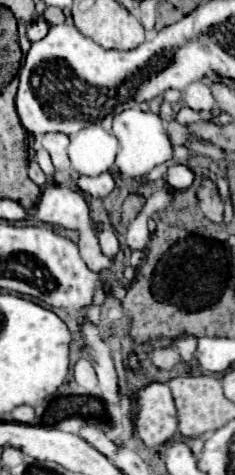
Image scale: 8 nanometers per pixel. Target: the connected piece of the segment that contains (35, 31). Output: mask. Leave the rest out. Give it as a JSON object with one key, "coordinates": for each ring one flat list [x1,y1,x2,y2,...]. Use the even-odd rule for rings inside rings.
{"coordinates":[[40,19,40,21,32,23,32,27,28,29,28,41,30,41,30,43,40,41,40,39,48,33,48,29,50,29,50,25,48,25,44,19]]}

